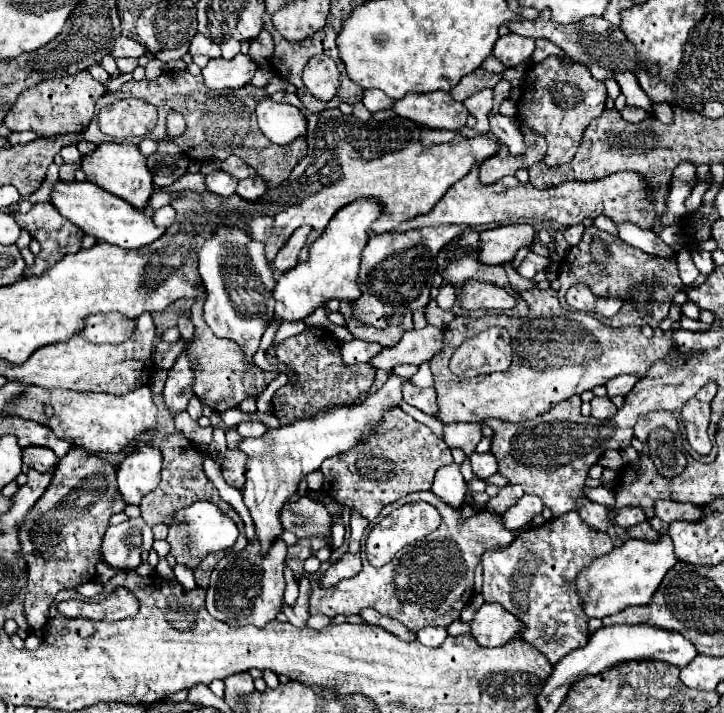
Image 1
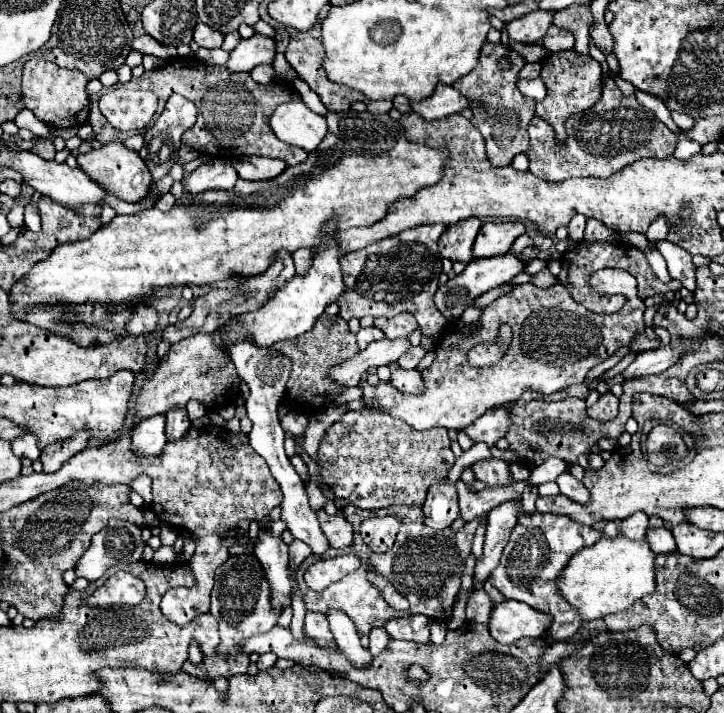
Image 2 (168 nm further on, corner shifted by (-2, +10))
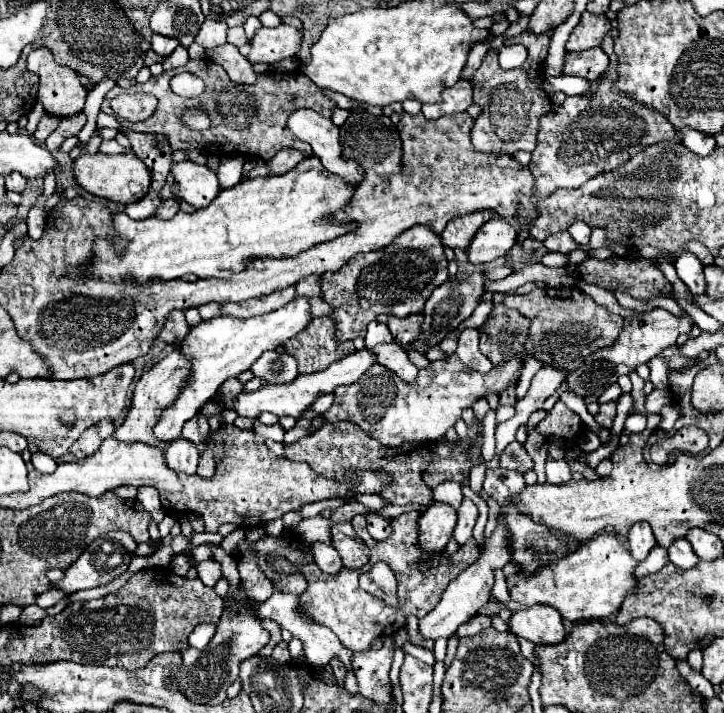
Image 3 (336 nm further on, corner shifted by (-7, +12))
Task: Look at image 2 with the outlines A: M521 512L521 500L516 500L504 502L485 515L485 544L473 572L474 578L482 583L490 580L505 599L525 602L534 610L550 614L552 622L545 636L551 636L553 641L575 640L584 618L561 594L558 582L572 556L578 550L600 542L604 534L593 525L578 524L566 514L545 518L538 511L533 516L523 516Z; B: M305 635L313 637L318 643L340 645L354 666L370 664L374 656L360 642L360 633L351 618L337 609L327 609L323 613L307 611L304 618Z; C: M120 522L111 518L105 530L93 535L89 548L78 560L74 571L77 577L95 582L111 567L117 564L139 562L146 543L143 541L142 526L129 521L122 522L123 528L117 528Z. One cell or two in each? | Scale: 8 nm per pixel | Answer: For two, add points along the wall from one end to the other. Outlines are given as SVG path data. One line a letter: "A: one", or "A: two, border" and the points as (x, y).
A: two, border (520, 513), (504, 546), (488, 579)
B: two, border (325, 615), (324, 618), (328, 623), (335, 643)
C: one

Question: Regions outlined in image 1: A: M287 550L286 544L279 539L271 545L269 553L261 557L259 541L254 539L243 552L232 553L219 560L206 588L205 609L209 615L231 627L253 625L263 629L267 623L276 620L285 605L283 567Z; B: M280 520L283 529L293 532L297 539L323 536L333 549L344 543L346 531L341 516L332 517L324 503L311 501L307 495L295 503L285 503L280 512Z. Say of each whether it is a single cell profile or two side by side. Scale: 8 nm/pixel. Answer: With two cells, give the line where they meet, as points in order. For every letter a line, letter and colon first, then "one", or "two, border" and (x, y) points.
A: one
B: two, border (334, 517), (330, 528), (333, 547)

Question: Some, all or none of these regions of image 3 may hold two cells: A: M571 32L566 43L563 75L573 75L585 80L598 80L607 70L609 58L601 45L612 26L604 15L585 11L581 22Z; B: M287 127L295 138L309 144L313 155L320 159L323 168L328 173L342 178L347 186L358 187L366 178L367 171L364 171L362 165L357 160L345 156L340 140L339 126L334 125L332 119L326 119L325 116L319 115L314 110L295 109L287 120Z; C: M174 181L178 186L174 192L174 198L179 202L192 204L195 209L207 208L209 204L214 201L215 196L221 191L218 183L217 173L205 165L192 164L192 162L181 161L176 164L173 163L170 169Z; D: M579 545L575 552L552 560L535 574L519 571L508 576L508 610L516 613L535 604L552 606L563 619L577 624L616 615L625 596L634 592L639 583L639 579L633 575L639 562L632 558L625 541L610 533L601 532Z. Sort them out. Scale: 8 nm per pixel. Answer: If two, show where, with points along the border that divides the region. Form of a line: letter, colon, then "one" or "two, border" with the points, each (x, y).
A: two, border (600, 47), (583, 49), (567, 52)
B: one
C: one
D: one

